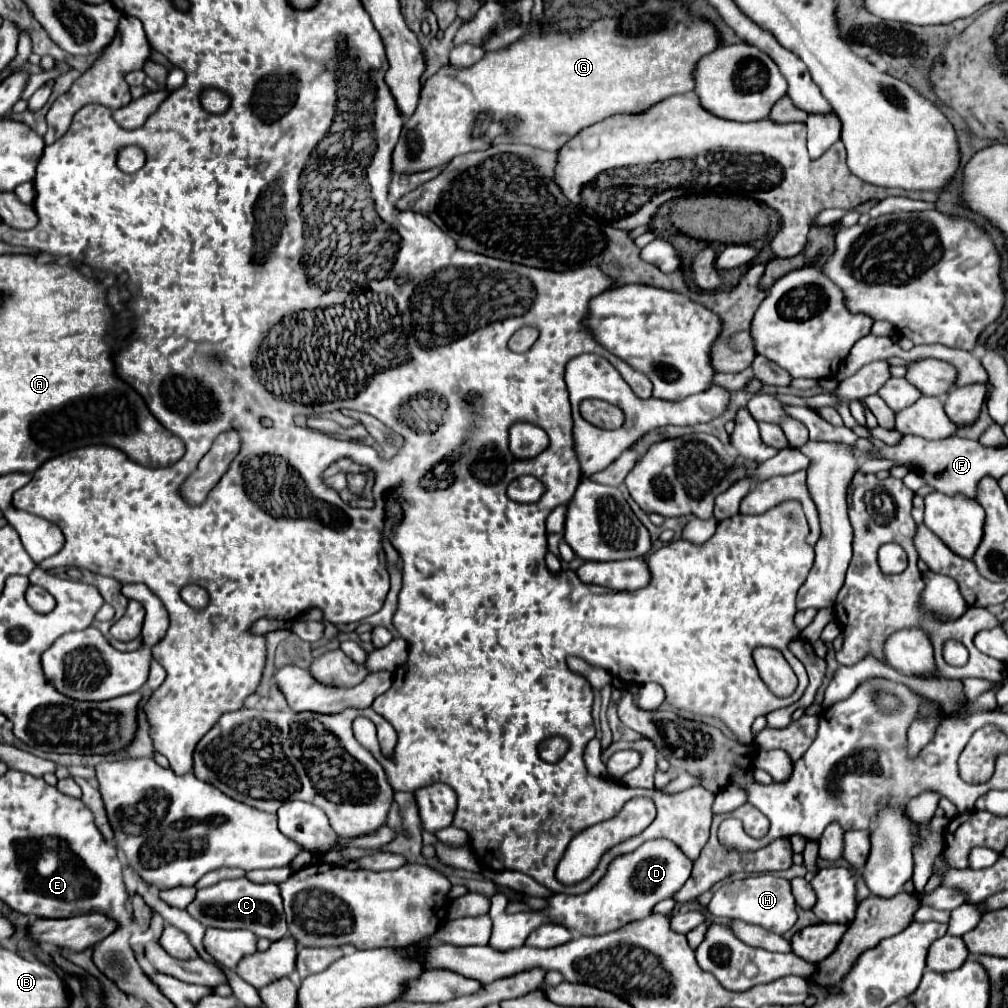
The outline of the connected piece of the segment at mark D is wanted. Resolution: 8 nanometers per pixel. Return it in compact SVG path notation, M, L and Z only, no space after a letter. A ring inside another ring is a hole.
M658 838L644 842L630 854L616 856L610 862L606 874L586 894L576 894L576 896L550 894L546 898L548 906L542 910L508 914L506 904L503 902L503 893L496 893L491 897L489 910L489 916L492 916L494 922L490 946L494 946L496 950L510 950L522 946L528 934L544 924L562 924L570 928L574 934L578 932L586 936L600 936L620 930L630 922L650 916L652 908L658 902L672 898L684 886L690 872L692 872L692 860L676 844L668 842L666 838Z

